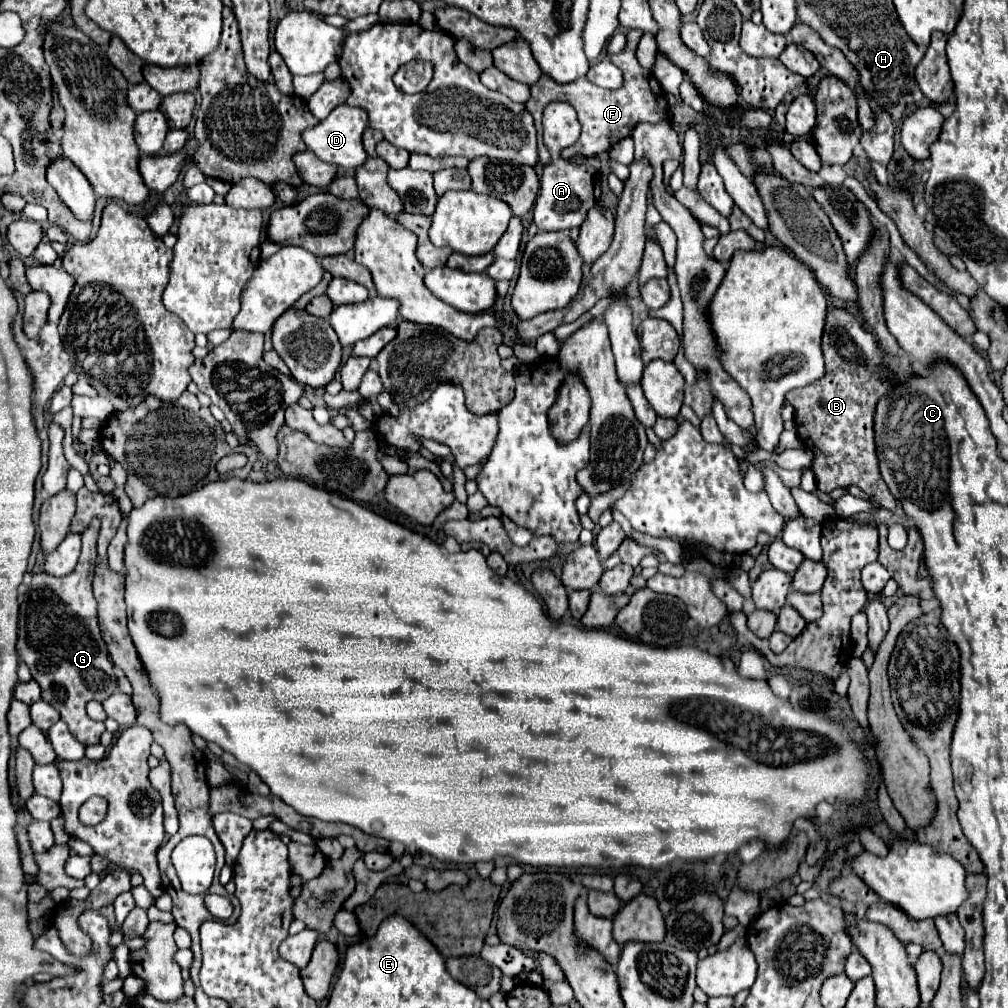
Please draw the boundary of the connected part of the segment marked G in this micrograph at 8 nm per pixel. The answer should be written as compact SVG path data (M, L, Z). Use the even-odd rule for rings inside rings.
M92 521L90 529L82 535L82 555L78 565L68 577L48 577L46 573L32 577L20 605L16 643L20 657L30 667L32 679L36 679L42 689L42 699L58 709L60 719L82 745L98 743L106 729L102 721L94 721L86 715L86 703L92 699L104 701L114 693L112 681L116 681L106 643L100 637L96 599L92 595L96 531L98 521Z

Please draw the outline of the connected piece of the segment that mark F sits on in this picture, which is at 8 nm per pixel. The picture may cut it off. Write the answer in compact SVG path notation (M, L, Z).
M632 29L628 31L626 35L626 47L618 53L618 55L610 55L610 59L614 61L616 67L620 67L624 71L624 87L618 89L618 91L610 91L610 89L602 89L602 87L596 87L594 83L590 83L588 79L578 79L578 81L572 81L568 85L556 85L548 75L542 75L540 81L536 81L532 87L530 87L530 99L526 103L526 109L532 113L534 117L534 123L537 130L537 144L538 155L542 164L548 164L551 161L551 156L548 149L544 145L543 141L543 127L542 116L544 107L552 101L568 101L576 113L578 113L578 121L582 125L582 131L580 131L580 139L570 145L568 149L562 151L562 155L566 159L572 159L572 157L592 157L600 151L608 151L614 143L618 143L620 139L628 137L634 129L636 123L656 123L660 121L664 115L666 115L666 95L660 87L660 83L656 81L656 77L640 67L638 59L636 59L636 45L640 41L642 33L640 29Z

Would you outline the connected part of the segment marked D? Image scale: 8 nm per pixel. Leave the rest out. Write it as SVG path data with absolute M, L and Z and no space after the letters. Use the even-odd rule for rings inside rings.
M338 105L324 121L320 121L316 127L306 129L302 133L304 143L310 151L314 151L316 157L334 163L344 169L354 169L356 165L362 165L366 161L366 153L362 147L362 133L368 127L368 115L364 109L350 107L350 105Z

